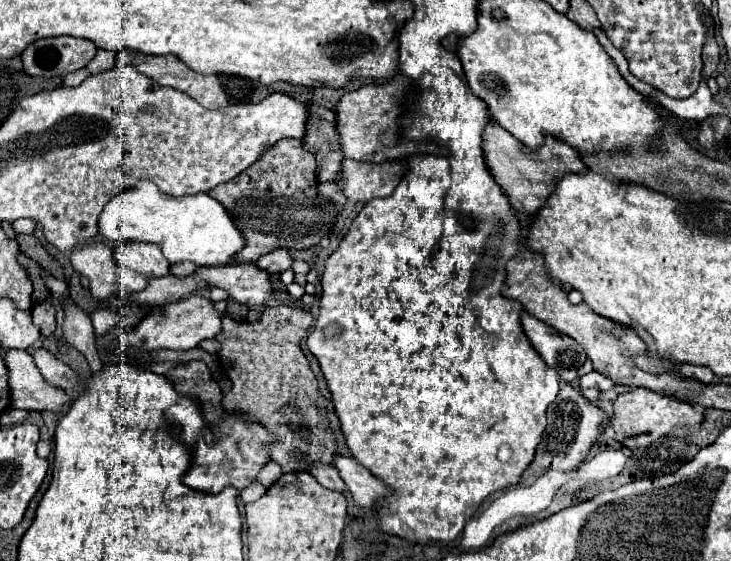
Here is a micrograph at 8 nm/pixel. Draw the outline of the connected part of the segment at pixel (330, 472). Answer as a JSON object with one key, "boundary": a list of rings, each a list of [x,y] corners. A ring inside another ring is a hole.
{"boundary":[[[311,465],[309,467],[309,473],[313,473],[313,477],[323,485],[323,487],[327,487],[327,489],[333,489],[333,491],[339,491],[339,493],[345,493],[347,489],[345,489],[345,483],[341,481],[341,477],[339,477],[339,473],[337,473],[337,469],[335,467],[331,467],[331,465]]]}

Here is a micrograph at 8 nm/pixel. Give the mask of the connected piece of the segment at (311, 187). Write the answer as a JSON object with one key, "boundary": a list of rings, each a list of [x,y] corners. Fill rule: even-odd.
{"boundary":[[[281,139],[275,149],[267,149],[255,165],[239,173],[233,181],[217,185],[209,197],[219,201],[245,237],[245,247],[233,255],[231,263],[255,263],[259,257],[279,249],[309,249],[331,231],[331,203],[317,193],[315,157],[303,149],[301,139]]]}

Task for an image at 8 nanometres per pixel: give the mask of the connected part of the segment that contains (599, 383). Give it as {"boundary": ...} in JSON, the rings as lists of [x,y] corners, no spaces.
{"boundary":[[[591,371],[591,373],[583,375],[583,377],[579,377],[579,385],[581,385],[581,389],[585,389],[585,387],[597,387],[597,389],[605,391],[605,389],[613,387],[613,381],[609,377],[605,377],[605,375],[597,373],[597,371]]]}

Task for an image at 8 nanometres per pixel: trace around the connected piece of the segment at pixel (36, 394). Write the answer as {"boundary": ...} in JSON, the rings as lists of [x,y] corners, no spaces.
{"boundary":[[[1,349],[1,359],[9,371],[9,395],[11,407],[35,409],[35,411],[61,411],[69,403],[69,395],[49,385],[39,369],[33,365],[33,357],[19,349]]]}

